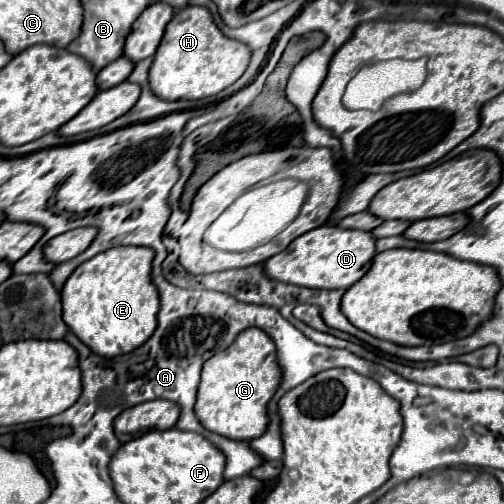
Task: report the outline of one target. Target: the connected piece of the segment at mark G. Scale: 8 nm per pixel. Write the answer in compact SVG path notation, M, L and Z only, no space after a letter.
M245 328L237 340L211 356L201 370L195 414L201 424L233 440L259 438L269 424L267 404L281 382L281 368L273 340L261 328Z

